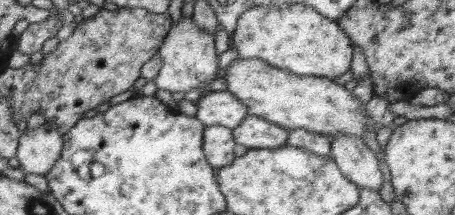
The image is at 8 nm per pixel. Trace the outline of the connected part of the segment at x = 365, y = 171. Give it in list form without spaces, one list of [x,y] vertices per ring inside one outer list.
[[[340,136],[331,140],[330,155],[340,172],[360,188],[369,188],[379,192],[383,178],[378,158],[363,140],[354,136]]]

